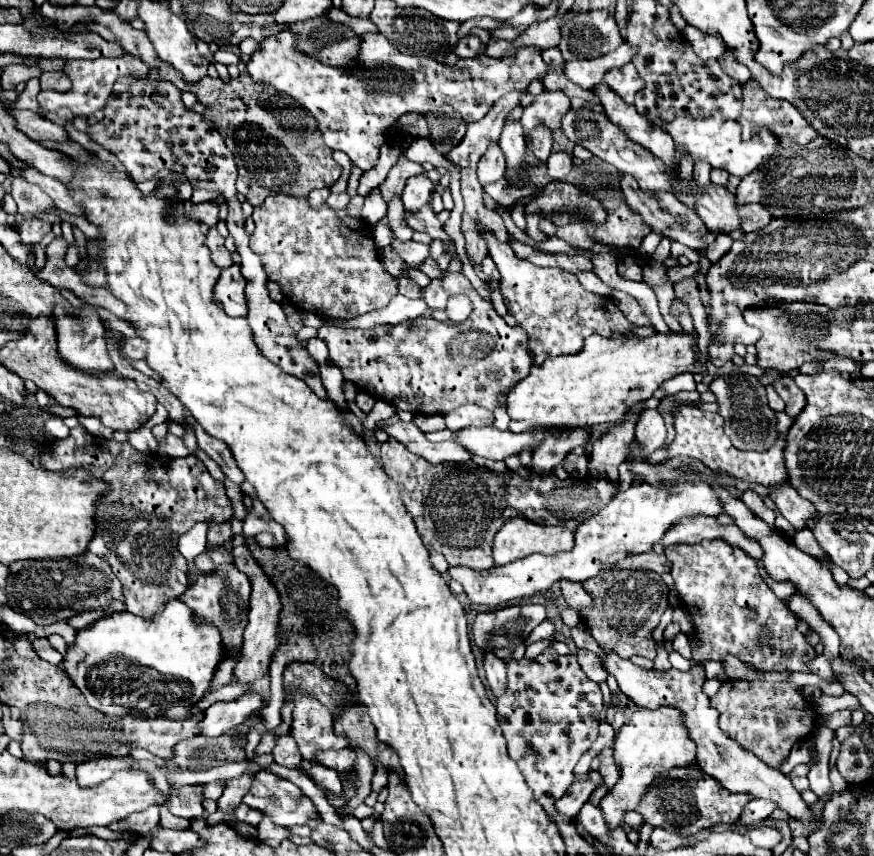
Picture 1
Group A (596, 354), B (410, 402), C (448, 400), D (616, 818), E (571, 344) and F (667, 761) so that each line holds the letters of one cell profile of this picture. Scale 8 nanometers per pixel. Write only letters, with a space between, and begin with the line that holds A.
A
B C
D F
E

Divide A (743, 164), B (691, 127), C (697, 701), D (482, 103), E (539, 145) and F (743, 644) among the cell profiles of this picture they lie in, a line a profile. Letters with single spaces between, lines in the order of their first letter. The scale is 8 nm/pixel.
A B
C
D
E
F

